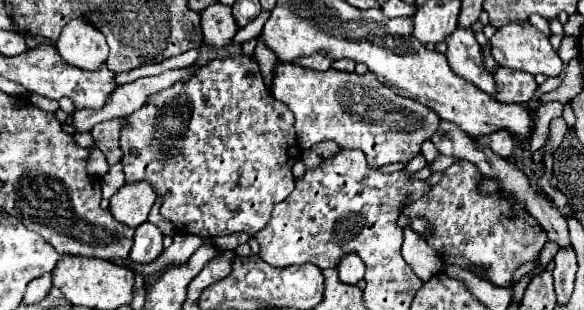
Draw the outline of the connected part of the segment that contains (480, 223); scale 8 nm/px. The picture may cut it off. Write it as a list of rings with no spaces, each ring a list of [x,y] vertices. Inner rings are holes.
[[[458,161],[446,169],[444,179],[434,185],[426,197],[408,205],[404,215],[424,217],[430,221],[432,231],[428,235],[428,243],[442,257],[460,255],[476,265],[484,265],[488,281],[508,287],[518,265],[538,257],[546,243],[546,231],[542,231],[536,219],[532,219],[532,215],[526,211],[522,211],[518,217],[512,217],[512,205],[502,201],[498,193],[484,197],[478,191],[478,181],[480,171],[476,171],[476,167],[468,161]]]

